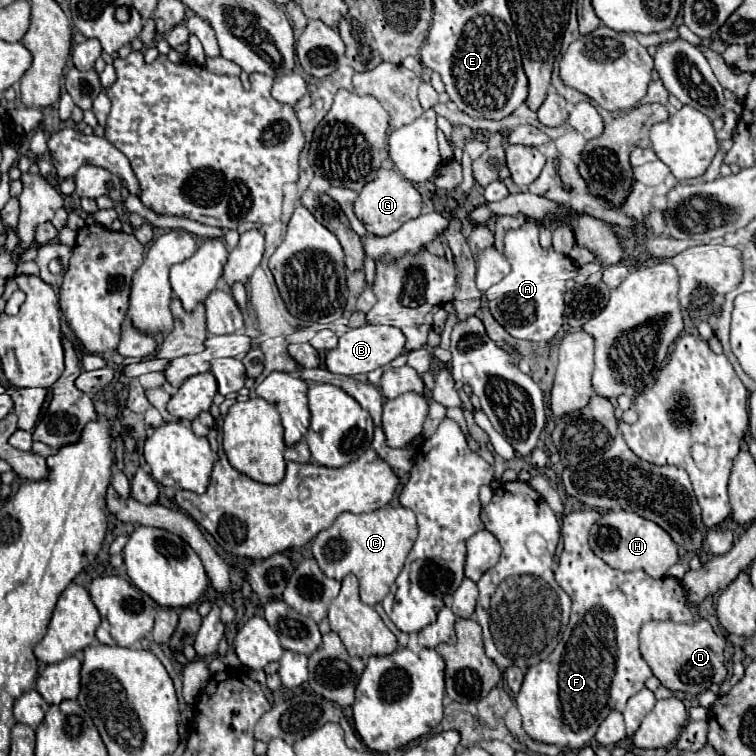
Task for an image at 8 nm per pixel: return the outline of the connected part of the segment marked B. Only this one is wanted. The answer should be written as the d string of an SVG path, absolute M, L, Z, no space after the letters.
M362 325L356 329L346 331L340 337L340 343L336 349L328 351L324 357L324 365L330 373L336 375L360 375L360 373L370 373L378 367L388 365L392 359L396 359L404 351L404 335L396 327L386 327L386 325Z

